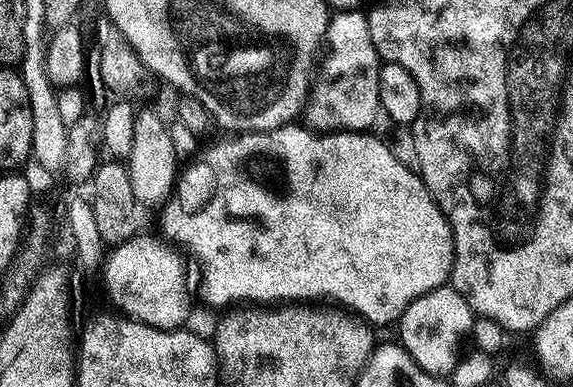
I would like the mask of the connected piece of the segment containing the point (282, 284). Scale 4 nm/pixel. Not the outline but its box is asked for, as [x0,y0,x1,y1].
[174,125,455,325]

